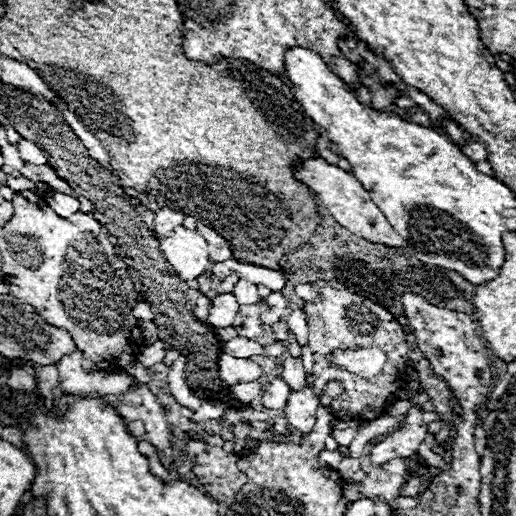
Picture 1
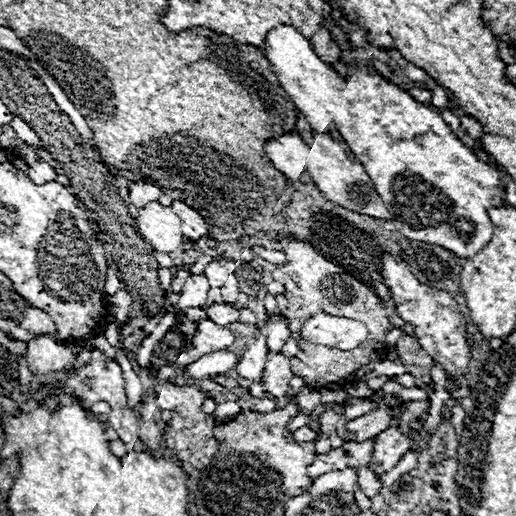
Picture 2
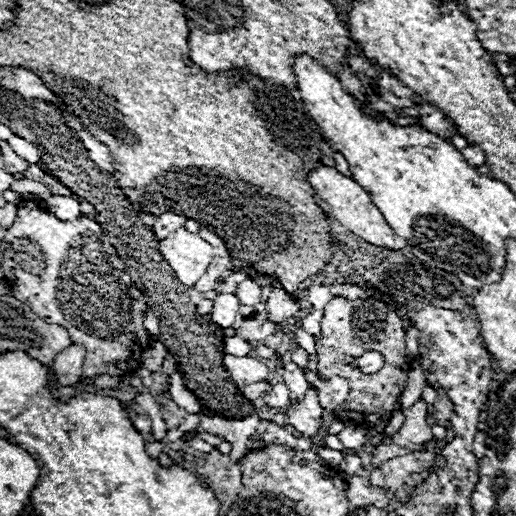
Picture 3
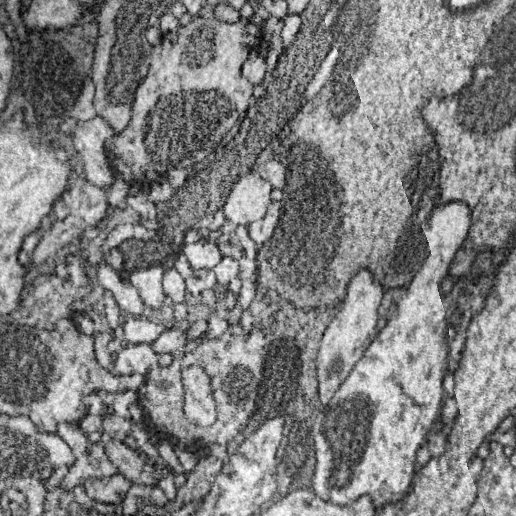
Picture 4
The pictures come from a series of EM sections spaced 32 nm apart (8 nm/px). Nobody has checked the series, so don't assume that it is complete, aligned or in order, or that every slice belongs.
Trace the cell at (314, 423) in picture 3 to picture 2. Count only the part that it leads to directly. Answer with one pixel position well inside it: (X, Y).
(276, 379)

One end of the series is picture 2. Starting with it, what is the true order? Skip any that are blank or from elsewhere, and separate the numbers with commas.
2, 4, 1, 3

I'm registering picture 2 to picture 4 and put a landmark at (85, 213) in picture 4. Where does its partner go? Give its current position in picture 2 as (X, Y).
(113, 385)

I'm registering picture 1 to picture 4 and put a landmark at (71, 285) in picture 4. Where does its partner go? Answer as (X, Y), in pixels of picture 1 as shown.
(209, 444)

